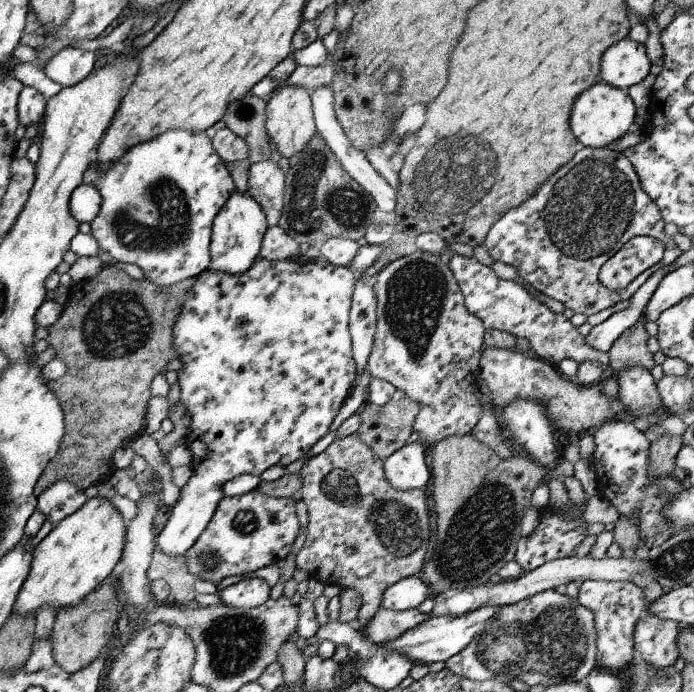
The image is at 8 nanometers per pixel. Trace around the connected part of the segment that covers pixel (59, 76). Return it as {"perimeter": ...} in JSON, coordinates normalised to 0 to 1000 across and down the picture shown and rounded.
{"perimeter":[[[95,68],[69,87],[62,103],[89,126],[102,126],[118,120],[131,107],[138,87],[135,74]]]}

